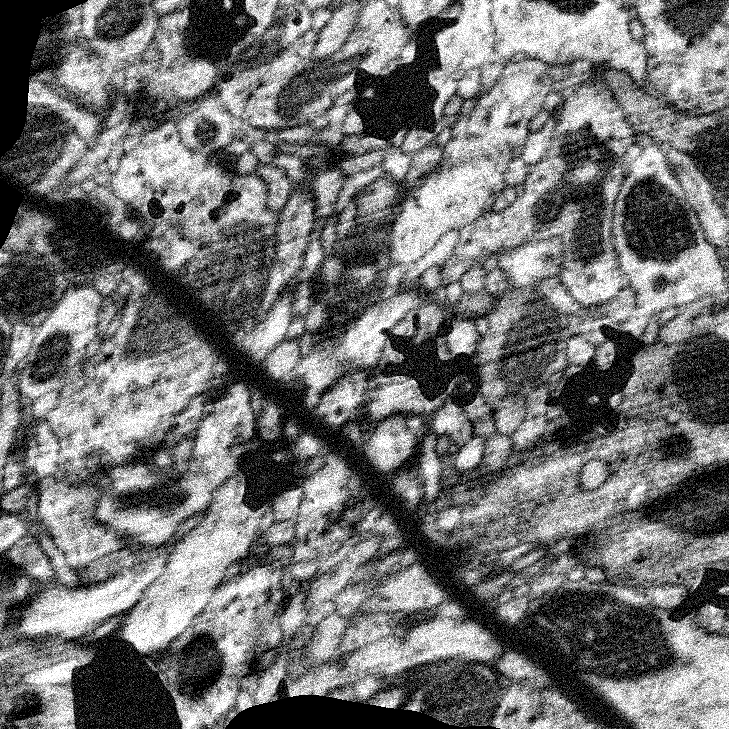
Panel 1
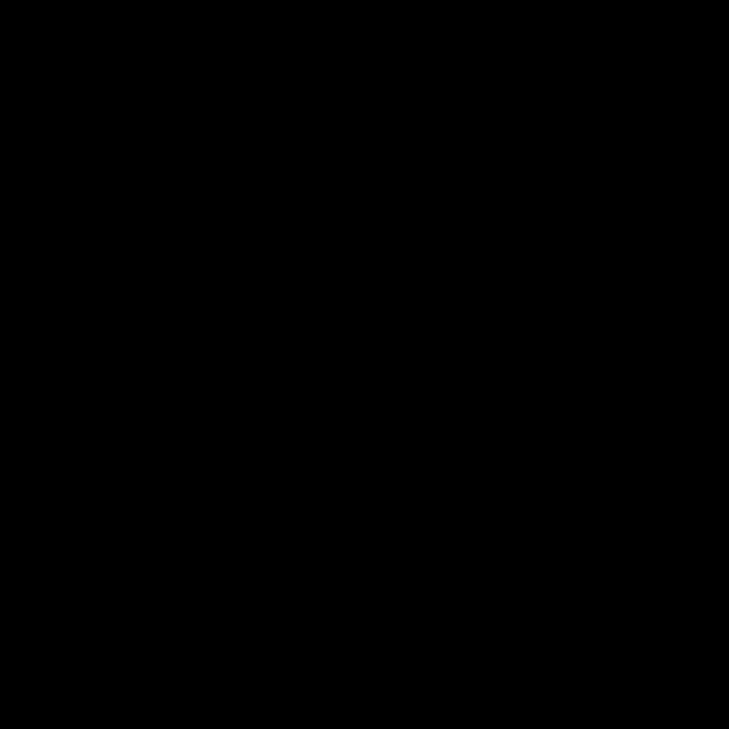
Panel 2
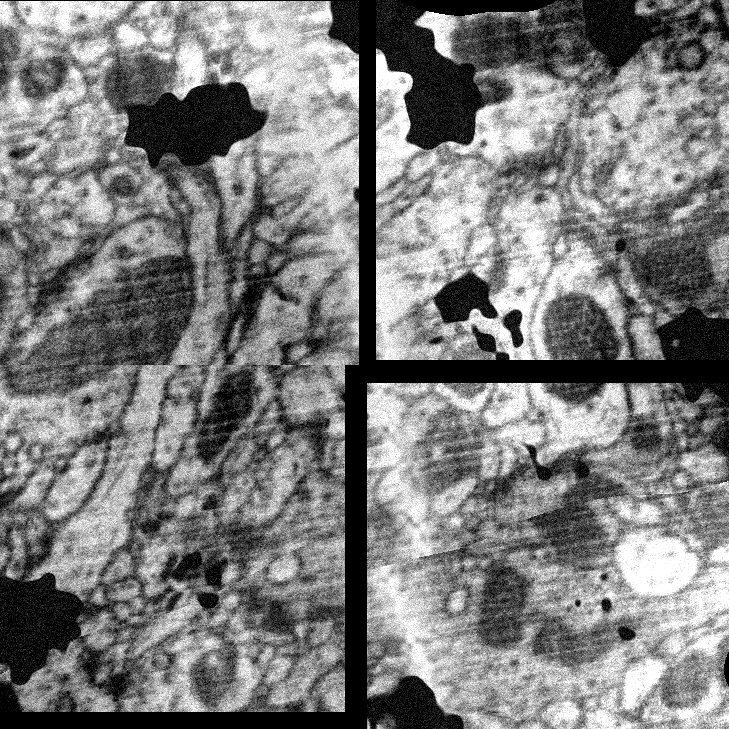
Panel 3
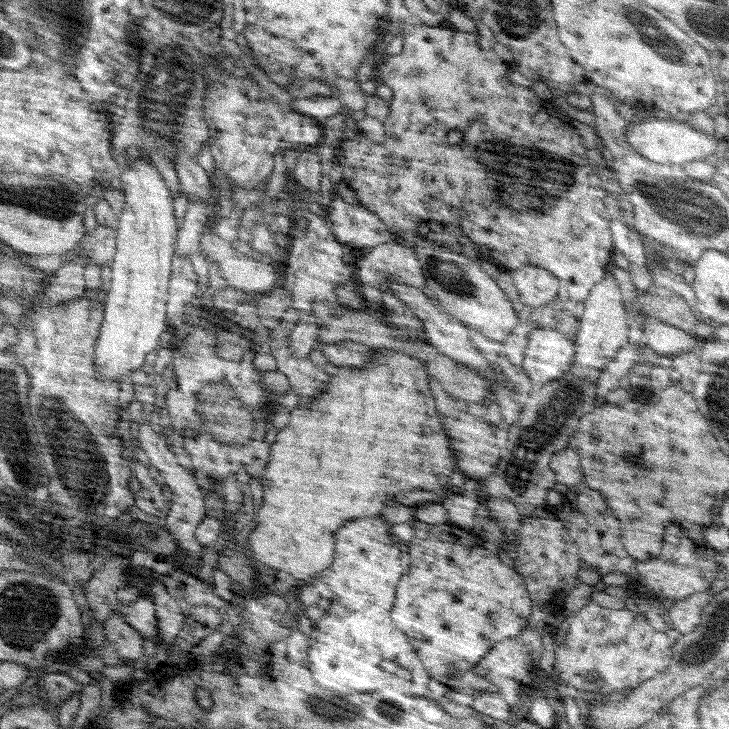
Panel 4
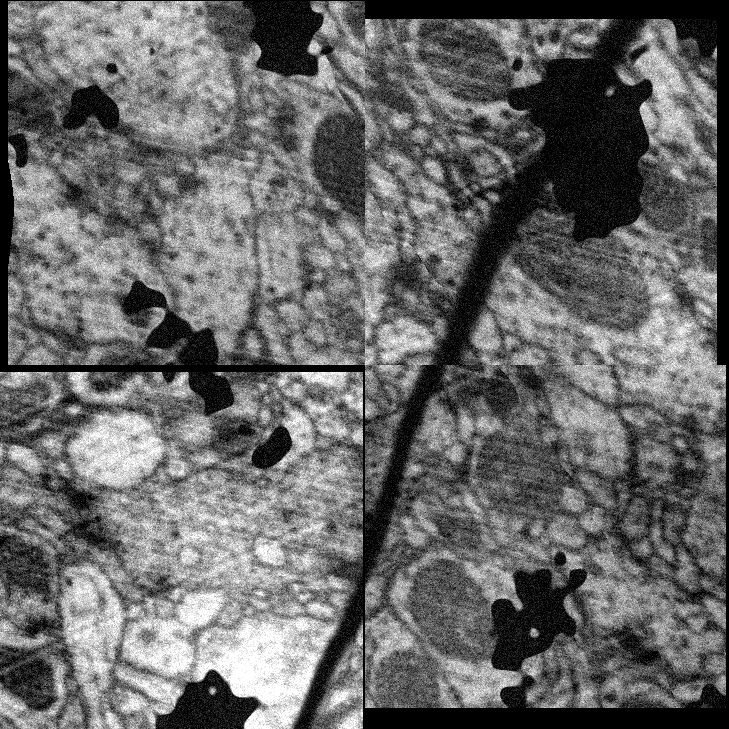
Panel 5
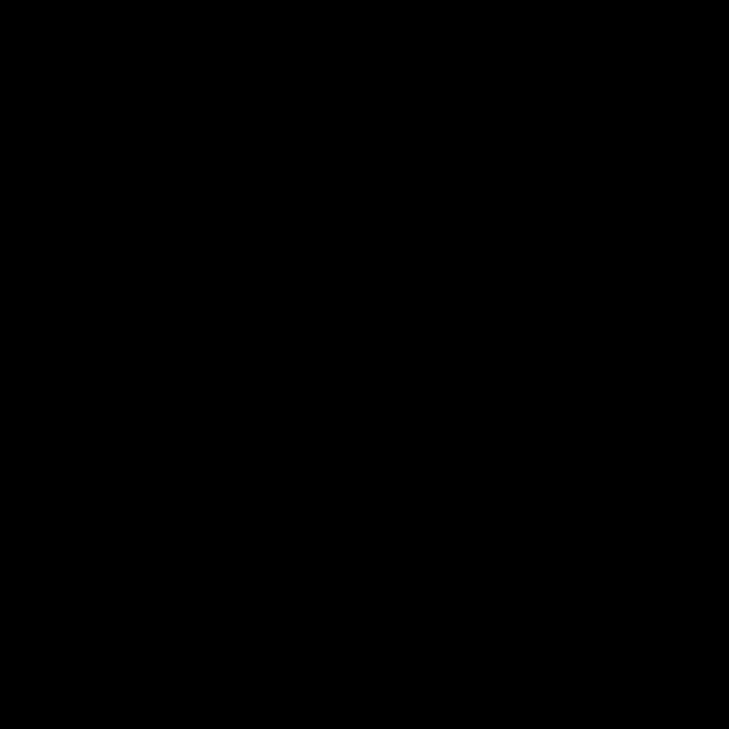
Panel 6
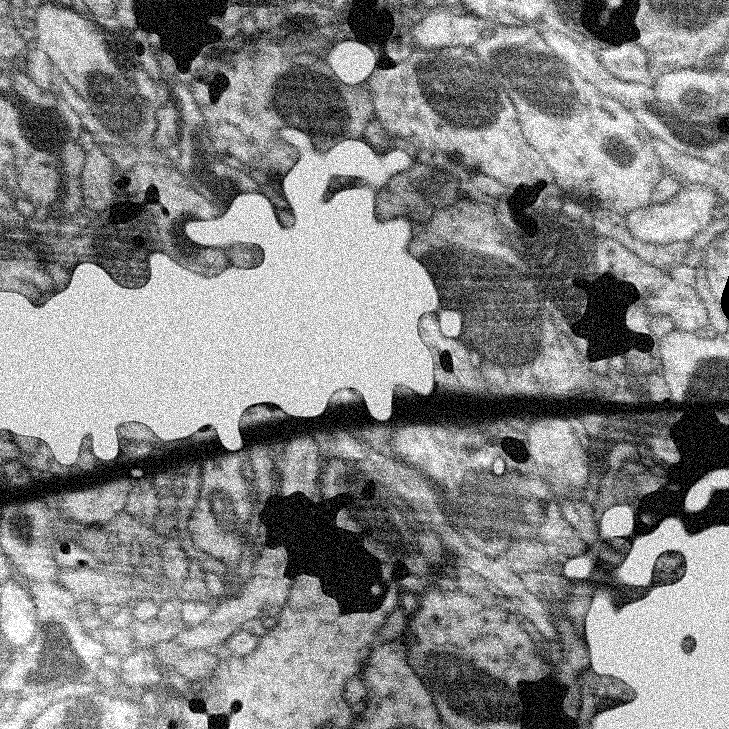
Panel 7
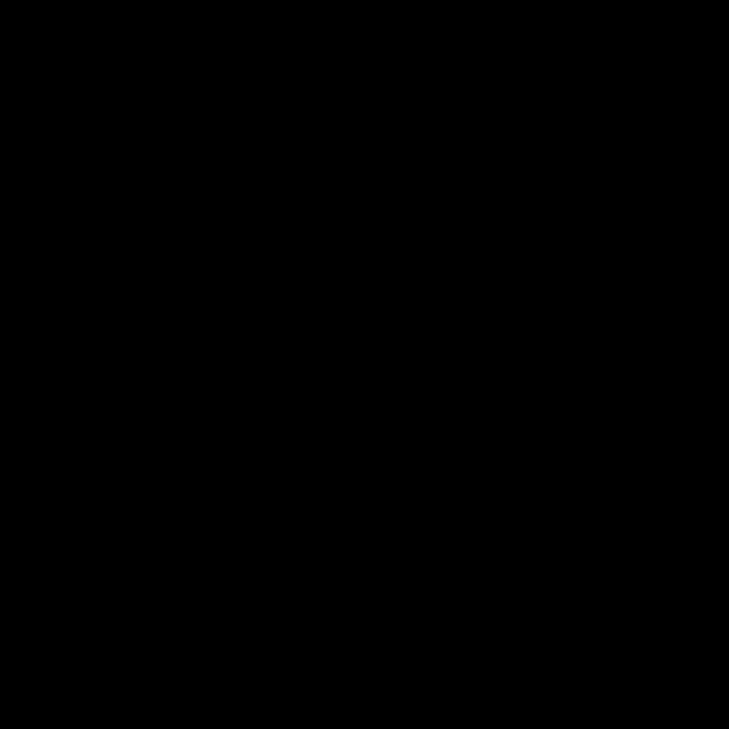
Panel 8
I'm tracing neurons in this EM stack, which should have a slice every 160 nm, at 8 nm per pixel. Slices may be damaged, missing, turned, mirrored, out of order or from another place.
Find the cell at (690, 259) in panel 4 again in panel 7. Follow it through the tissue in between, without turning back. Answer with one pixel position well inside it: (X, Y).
(665, 297)

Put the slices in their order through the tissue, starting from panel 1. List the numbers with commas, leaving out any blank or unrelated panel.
1, 3, 5, 7, 4

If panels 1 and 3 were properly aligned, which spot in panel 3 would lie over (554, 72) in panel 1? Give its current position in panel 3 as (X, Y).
(496, 170)

